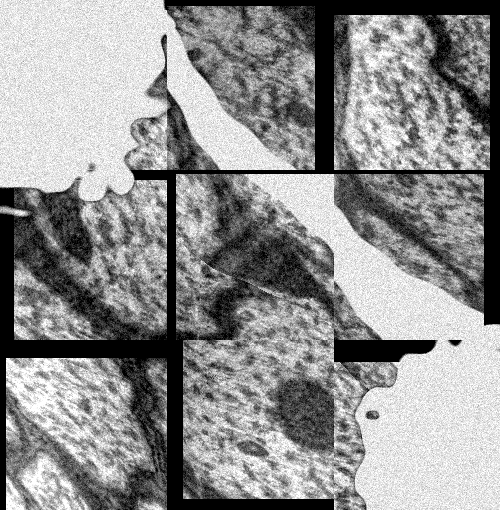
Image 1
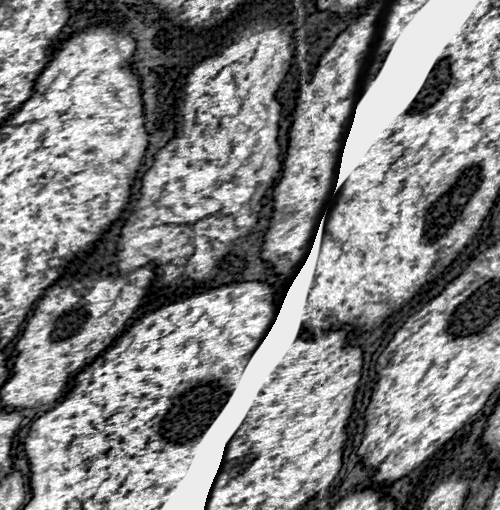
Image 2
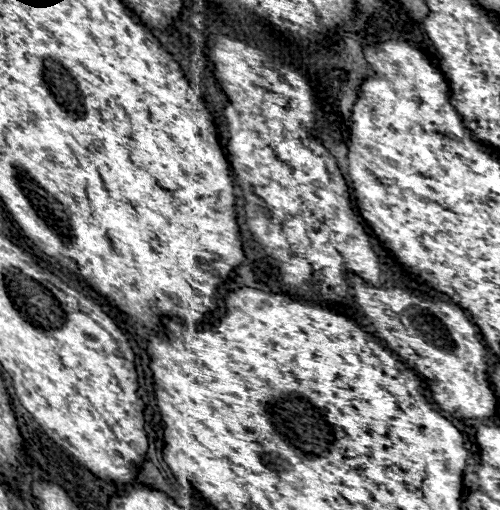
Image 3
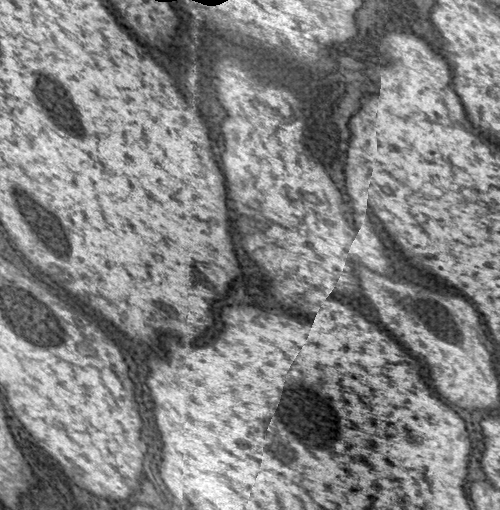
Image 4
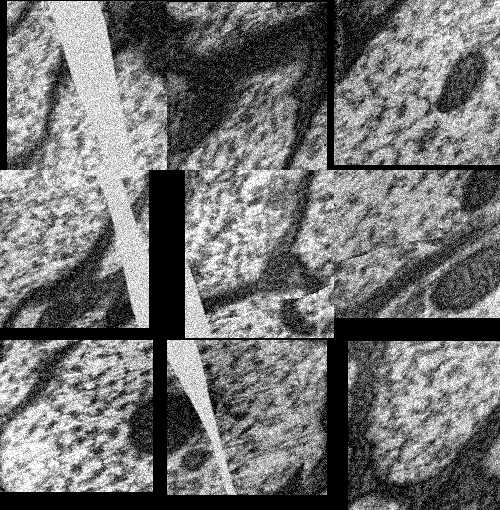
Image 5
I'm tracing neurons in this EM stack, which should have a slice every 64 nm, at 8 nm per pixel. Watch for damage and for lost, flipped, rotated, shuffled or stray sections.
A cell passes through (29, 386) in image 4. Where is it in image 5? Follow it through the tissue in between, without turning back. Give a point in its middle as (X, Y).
(442, 390)

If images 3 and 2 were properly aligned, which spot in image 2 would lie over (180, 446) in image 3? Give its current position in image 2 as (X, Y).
(326, 456)

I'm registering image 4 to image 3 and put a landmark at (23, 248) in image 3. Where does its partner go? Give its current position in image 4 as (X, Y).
(19, 262)

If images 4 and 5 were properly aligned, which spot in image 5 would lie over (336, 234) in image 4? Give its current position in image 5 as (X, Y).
(200, 210)

